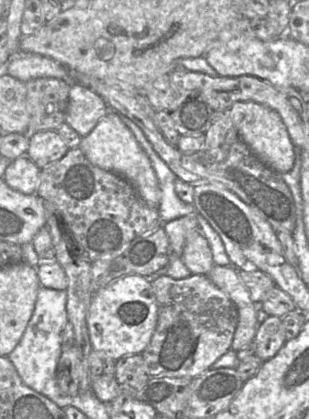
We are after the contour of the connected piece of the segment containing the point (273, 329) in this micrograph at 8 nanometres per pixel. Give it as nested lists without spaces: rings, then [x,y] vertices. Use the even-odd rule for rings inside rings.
[[[269,316],[259,325],[253,340],[255,356],[265,362],[274,357],[285,343],[281,318]]]

